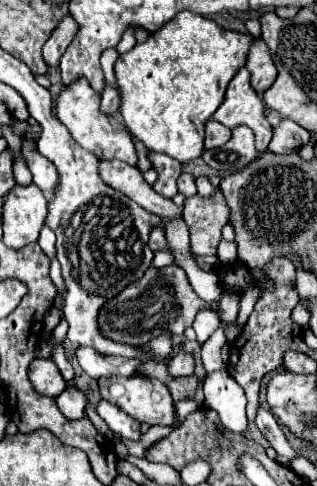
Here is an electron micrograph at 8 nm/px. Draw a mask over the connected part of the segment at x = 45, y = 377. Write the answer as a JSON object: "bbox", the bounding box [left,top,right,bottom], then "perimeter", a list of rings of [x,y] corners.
{"bbox":[28,357,66,397],"perimeter":[[[44,357],[34,359],[30,363],[28,375],[30,375],[34,389],[40,395],[58,397],[66,389],[66,381],[62,379],[62,375],[60,375],[60,371],[58,371],[58,367],[54,365],[52,359],[44,359]]]}

